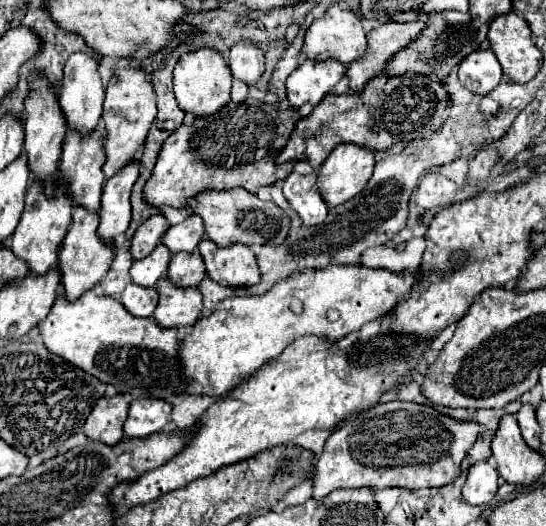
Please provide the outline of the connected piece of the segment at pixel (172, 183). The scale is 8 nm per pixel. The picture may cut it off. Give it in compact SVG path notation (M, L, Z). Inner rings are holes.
M248 98L248 102L242 104L230 102L214 116L196 118L192 124L182 124L164 142L152 176L144 186L144 200L152 206L168 204L174 208L184 208L186 200L208 188L228 190L240 186L256 194L260 186L278 182L280 166L276 164L276 156L286 146L300 118L302 116L296 108L280 110L278 106Z

